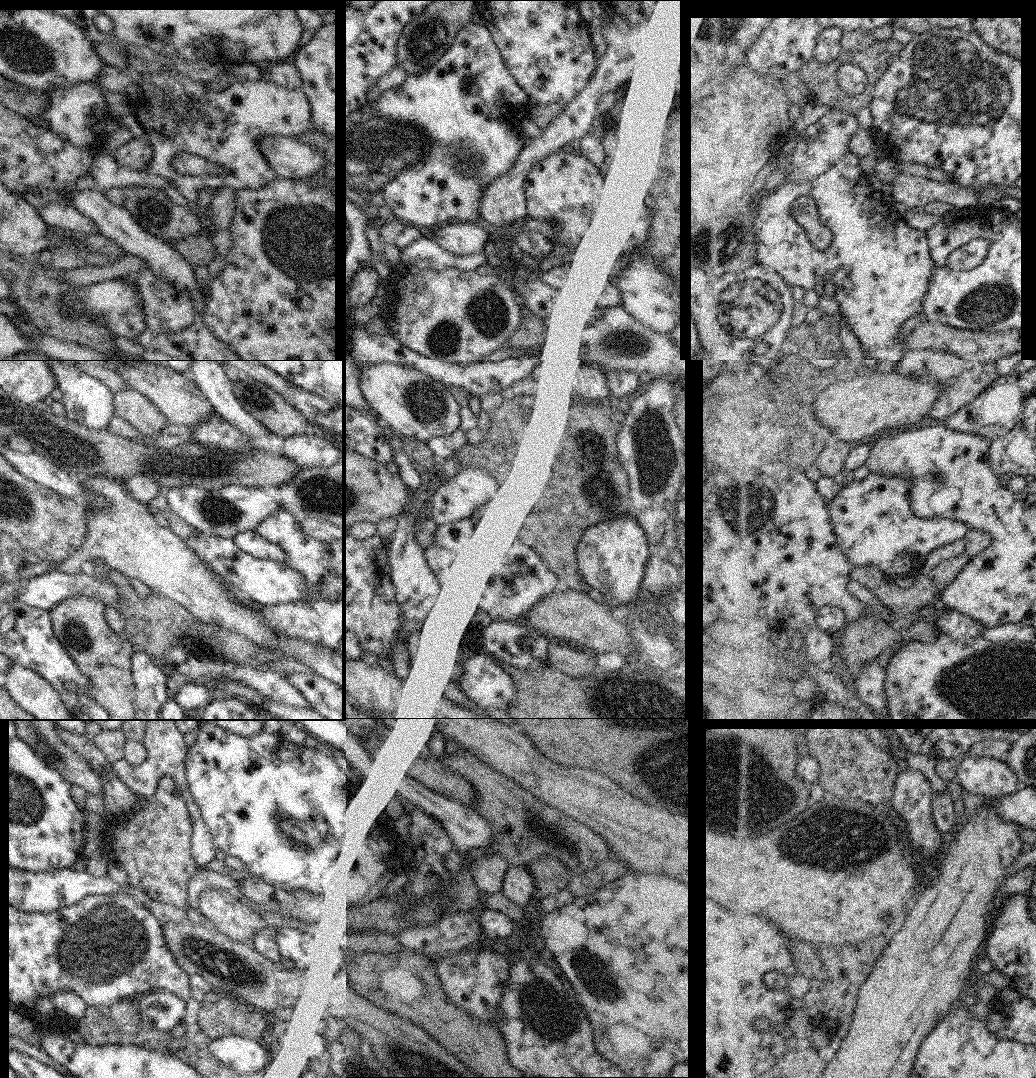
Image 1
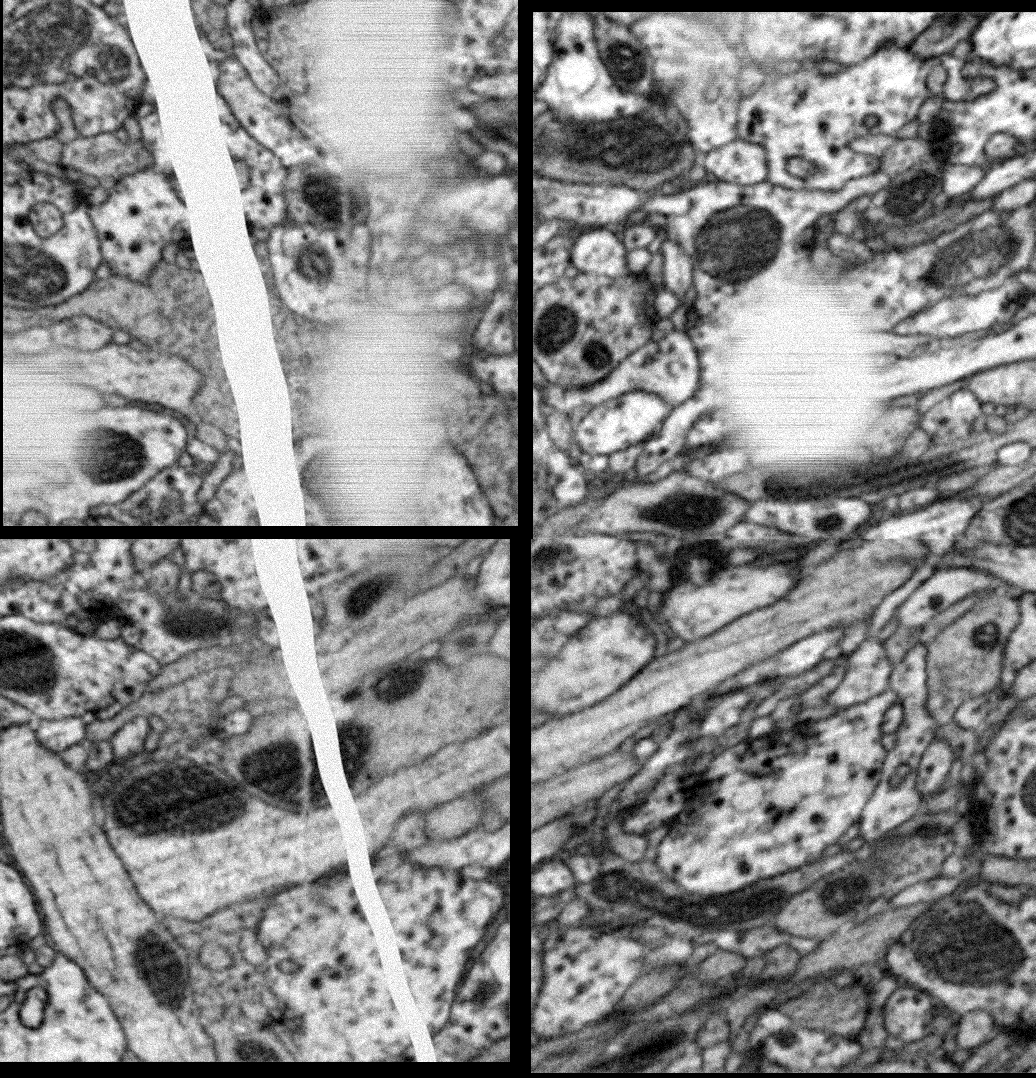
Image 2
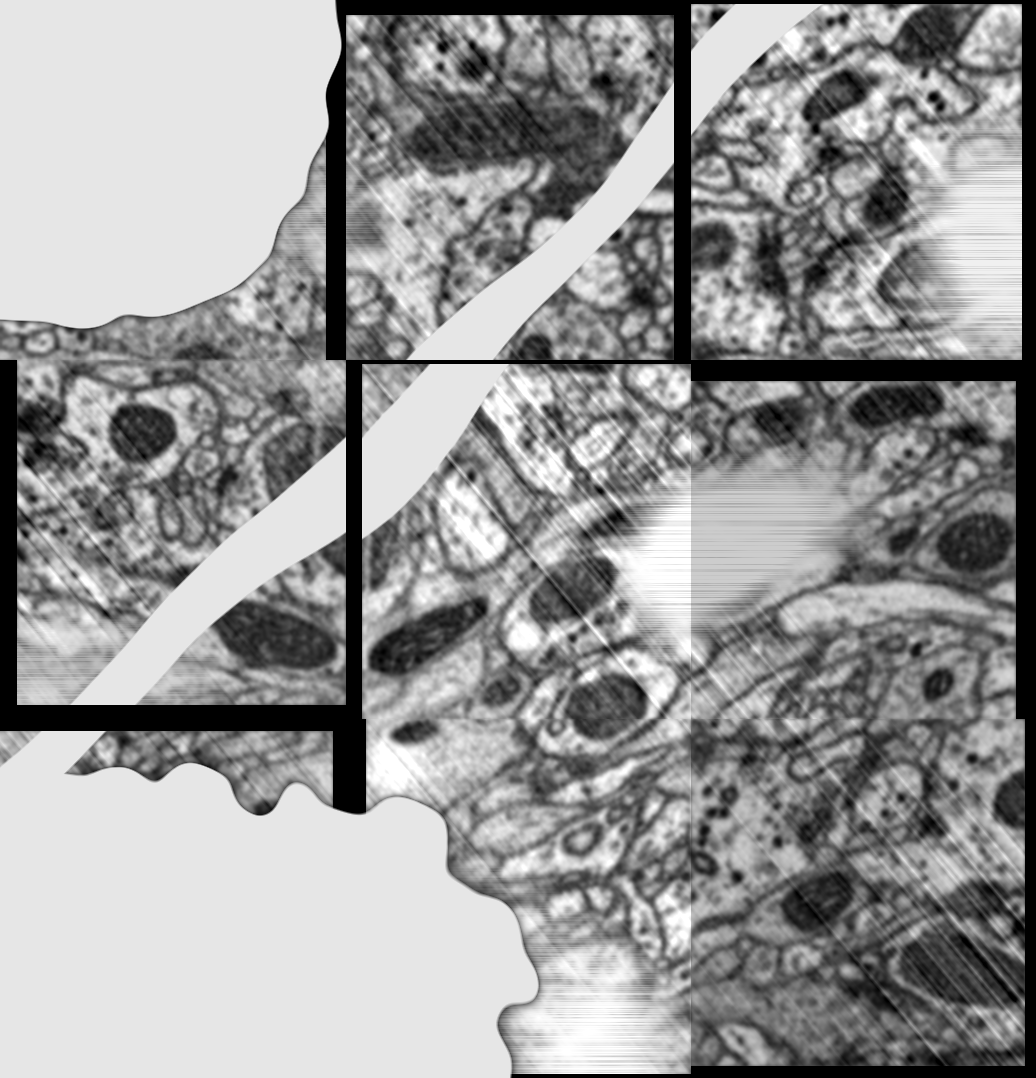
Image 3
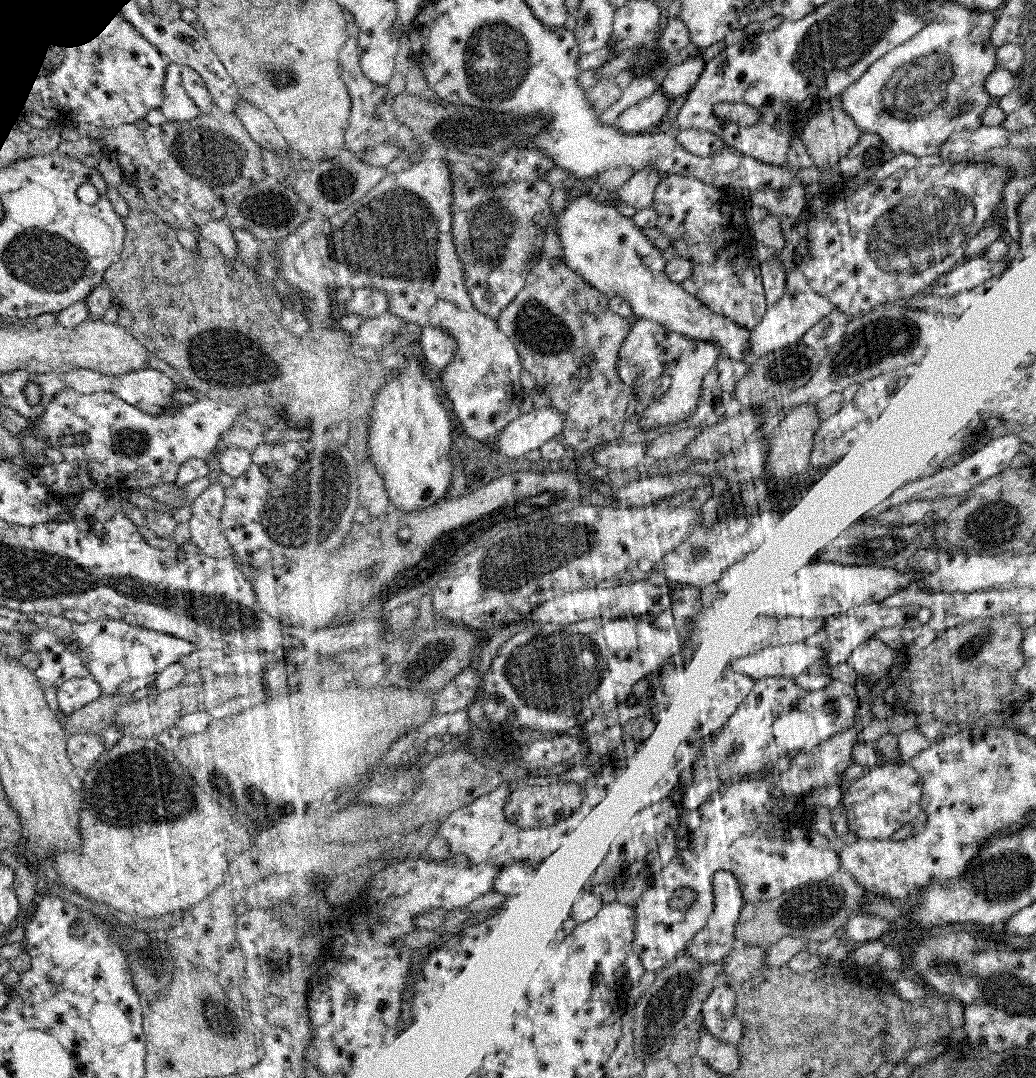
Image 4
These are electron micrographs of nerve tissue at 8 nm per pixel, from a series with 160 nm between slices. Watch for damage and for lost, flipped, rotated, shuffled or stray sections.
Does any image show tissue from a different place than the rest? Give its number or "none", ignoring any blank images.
none

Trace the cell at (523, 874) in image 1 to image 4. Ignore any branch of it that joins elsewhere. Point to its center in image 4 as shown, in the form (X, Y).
(519, 880)

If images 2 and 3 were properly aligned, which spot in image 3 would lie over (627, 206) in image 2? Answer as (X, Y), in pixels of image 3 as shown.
(569, 196)

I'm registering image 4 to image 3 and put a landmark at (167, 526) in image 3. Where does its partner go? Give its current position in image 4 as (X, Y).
(152, 544)

